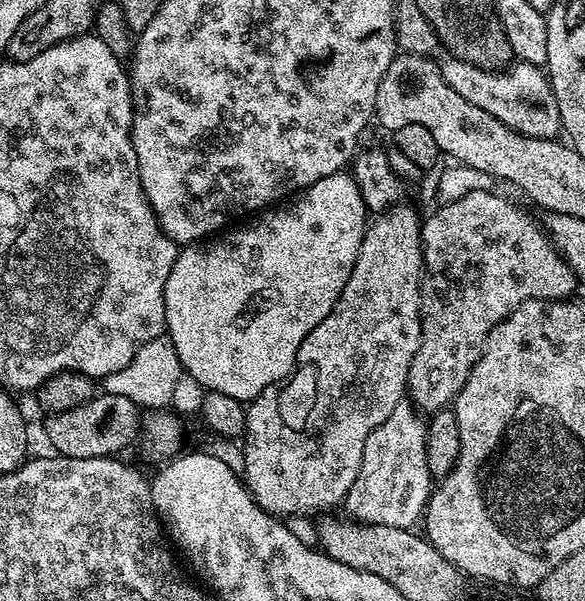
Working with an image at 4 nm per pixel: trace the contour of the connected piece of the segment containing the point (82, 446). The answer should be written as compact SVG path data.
M104 393L94 394L93 398L87 400L83 405L75 409L67 409L63 413L45 415L45 435L49 438L52 449L58 455L66 455L68 459L90 459L91 457L110 457L120 456L124 447L134 446L135 440L139 435L141 425L141 415L137 404L130 401L127 397L115 397Z

